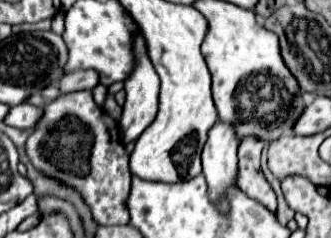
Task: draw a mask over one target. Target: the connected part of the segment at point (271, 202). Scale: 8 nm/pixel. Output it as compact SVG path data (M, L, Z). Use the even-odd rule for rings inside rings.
M243 137L237 149L237 159L239 159L239 173L237 173L237 187L253 197L255 201L261 201L267 209L275 213L277 209L277 199L269 183L265 181L263 173L259 171L259 159L261 159L261 149L263 141L257 137Z

